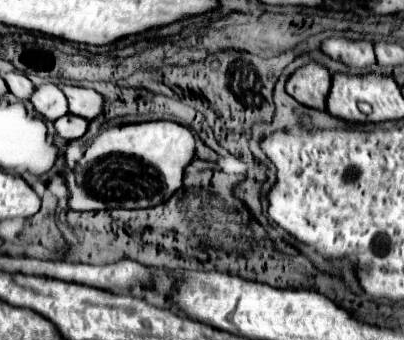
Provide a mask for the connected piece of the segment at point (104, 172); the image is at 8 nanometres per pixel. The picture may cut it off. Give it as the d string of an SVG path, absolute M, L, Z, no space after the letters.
M148 121L122 125L102 131L92 145L88 145L84 157L74 169L66 169L64 177L70 189L68 205L74 211L98 211L98 209L146 209L168 201L184 179L184 169L196 159L196 141L188 127L174 121Z

